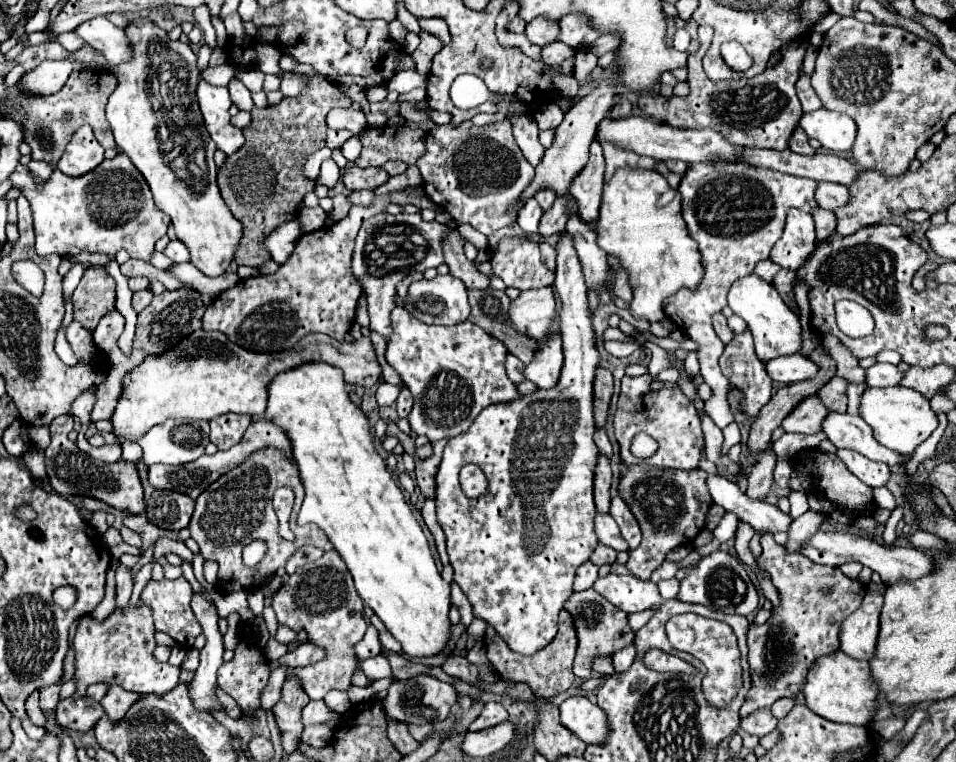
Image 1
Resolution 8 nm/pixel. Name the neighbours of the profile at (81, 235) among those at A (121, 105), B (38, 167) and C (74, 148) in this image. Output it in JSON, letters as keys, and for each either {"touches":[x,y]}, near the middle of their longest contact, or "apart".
{"A":{"touches":[147,186]},"B":{"touches":[35,178]},"C":{"touches":[82,174]}}

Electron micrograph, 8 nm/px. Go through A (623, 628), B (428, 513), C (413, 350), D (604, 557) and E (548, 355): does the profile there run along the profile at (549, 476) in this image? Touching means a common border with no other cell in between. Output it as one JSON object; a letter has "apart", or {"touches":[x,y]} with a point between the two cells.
{"A":{"touches":[567,599]},"B":{"touches":[442,529]},"C":{"touches":[480,412]},"D":{"touches":[593,550]},"E":{"touches":[562,364]}}

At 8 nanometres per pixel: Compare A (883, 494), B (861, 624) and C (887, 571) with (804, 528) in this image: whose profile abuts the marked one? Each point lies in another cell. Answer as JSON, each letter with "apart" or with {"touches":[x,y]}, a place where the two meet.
{"A":"apart","B":"apart","C":{"touches":[810,538]}}

